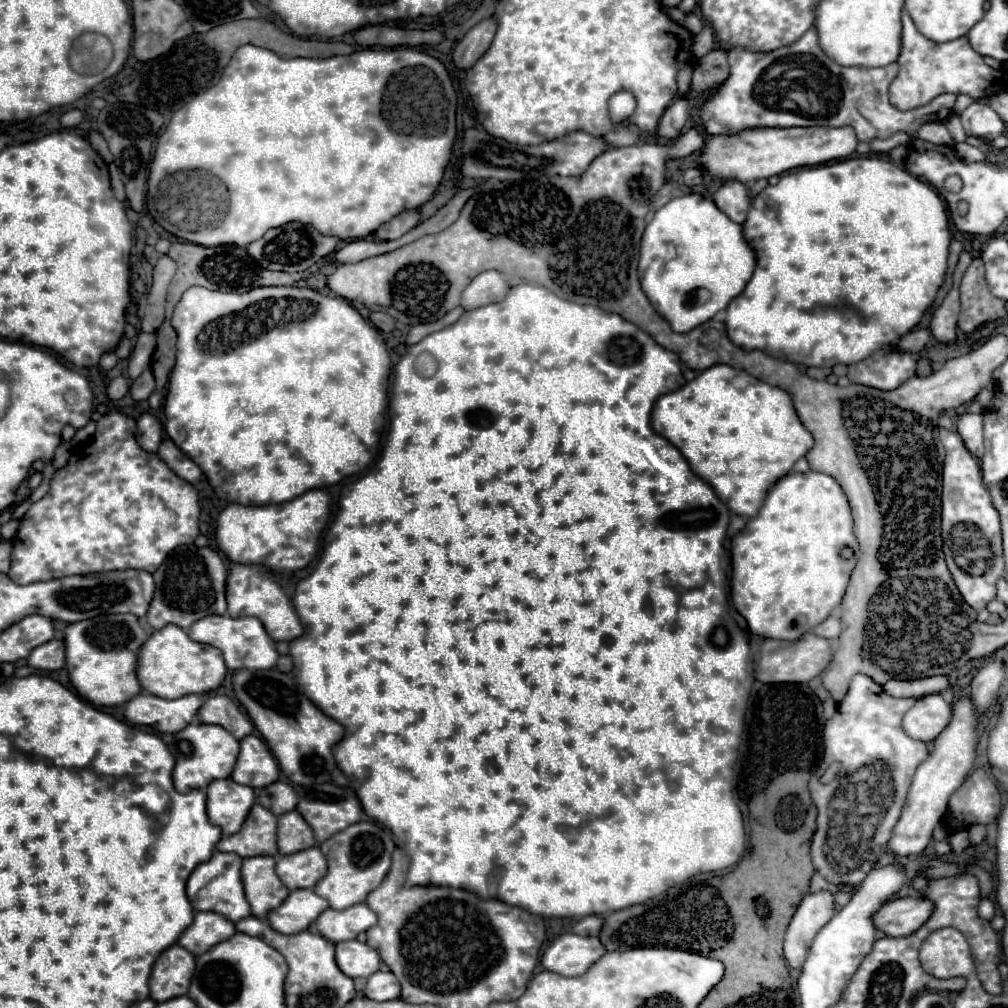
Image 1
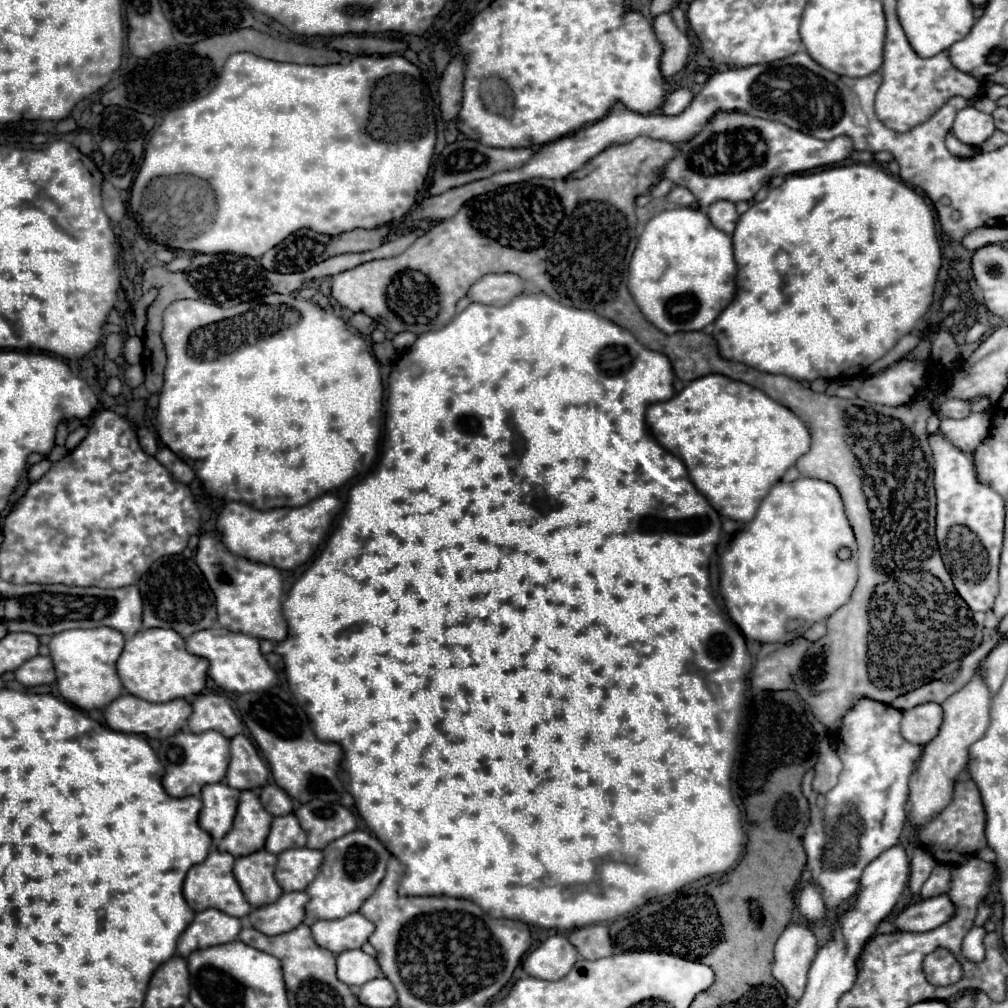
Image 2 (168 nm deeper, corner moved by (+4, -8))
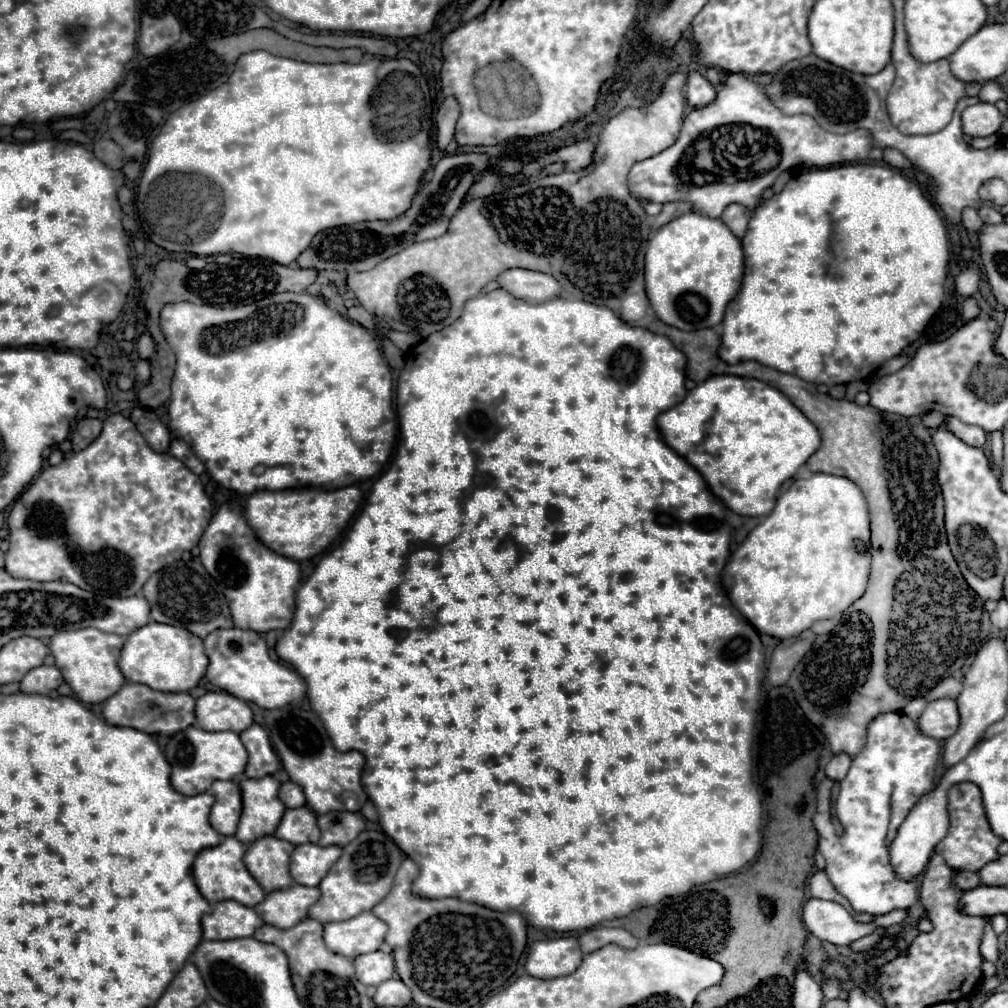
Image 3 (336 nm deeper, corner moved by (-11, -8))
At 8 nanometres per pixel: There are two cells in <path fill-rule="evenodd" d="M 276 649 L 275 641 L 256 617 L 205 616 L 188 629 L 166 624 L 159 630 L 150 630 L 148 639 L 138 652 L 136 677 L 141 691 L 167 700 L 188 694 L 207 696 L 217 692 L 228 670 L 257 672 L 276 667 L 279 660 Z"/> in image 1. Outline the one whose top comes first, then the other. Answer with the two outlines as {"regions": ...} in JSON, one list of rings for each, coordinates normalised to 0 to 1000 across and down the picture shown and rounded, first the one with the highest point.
{"regions":[[[[211,610],[203,611],[199,615],[195,615],[190,622],[184,624],[187,632],[200,639],[207,639],[216,643],[222,652],[222,659],[225,665],[248,665],[255,667],[257,665],[269,665],[274,662],[277,648],[273,636],[266,631],[262,620],[258,615],[251,611],[242,611],[238,613],[230,613],[227,610]]],[[[175,619],[149,625],[147,634],[139,641],[135,659],[135,672],[140,686],[166,694],[187,688],[205,690],[215,687],[225,666],[222,652],[216,643],[190,635],[184,624]]]]}

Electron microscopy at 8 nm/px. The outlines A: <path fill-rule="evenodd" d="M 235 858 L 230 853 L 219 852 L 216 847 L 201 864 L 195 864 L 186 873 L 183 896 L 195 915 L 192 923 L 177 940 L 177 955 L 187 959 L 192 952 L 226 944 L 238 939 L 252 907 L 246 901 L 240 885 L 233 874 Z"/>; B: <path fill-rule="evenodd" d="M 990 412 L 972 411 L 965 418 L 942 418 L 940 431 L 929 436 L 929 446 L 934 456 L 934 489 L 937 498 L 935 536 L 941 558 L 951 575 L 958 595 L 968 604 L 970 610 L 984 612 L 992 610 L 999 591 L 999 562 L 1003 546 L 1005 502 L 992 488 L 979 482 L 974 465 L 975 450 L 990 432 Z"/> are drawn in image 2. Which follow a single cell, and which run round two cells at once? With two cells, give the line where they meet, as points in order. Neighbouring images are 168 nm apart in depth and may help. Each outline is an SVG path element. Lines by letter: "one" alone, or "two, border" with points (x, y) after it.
A: two, border (195, 913), (208, 907), (213, 907), (244, 920)
B: two, border (938, 431), (962, 451), (973, 454)

